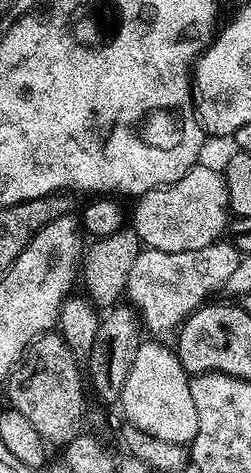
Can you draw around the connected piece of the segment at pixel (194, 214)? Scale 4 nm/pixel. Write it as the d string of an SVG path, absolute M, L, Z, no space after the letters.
M196 166L190 168L177 182L167 184L163 188L154 188L134 201L133 229L139 236L140 245L180 252L181 250L201 250L201 246L209 246L220 239L227 231L229 219L229 194L227 193L227 178L222 171L215 168Z

